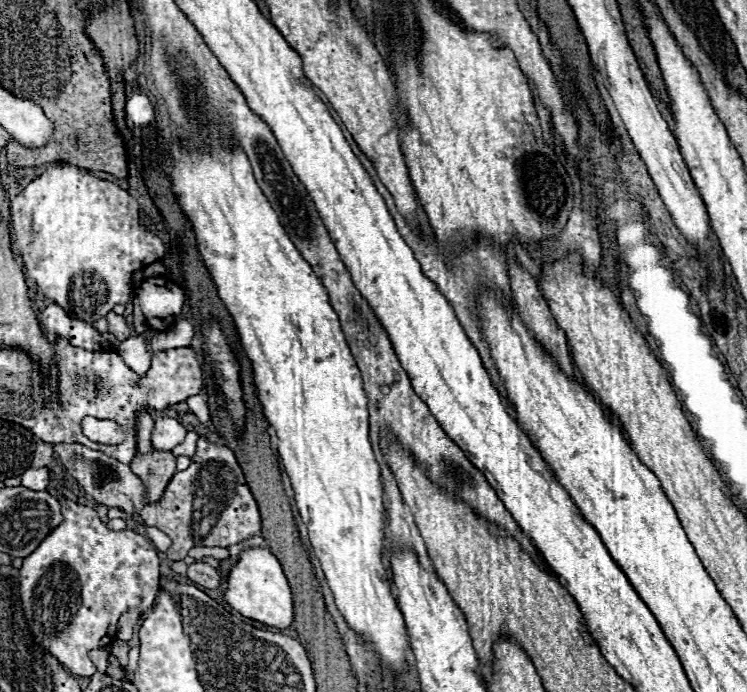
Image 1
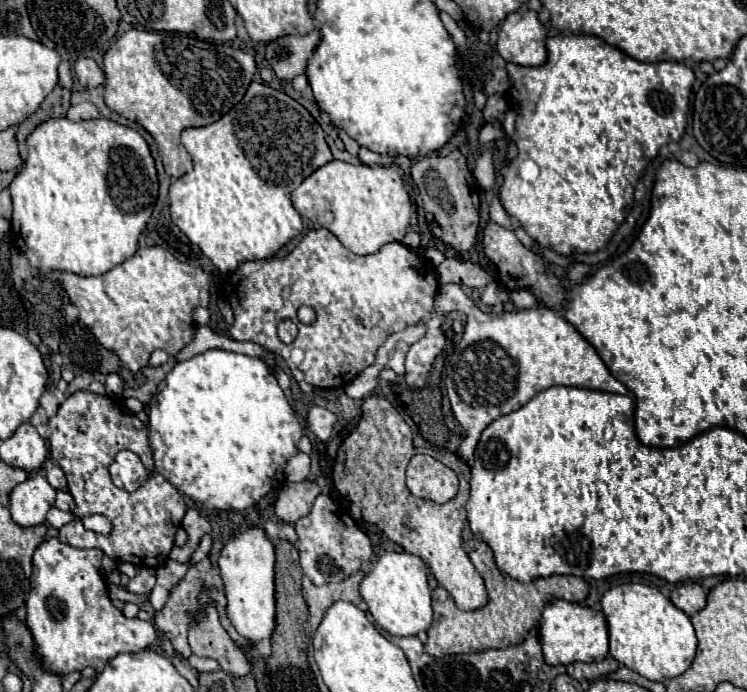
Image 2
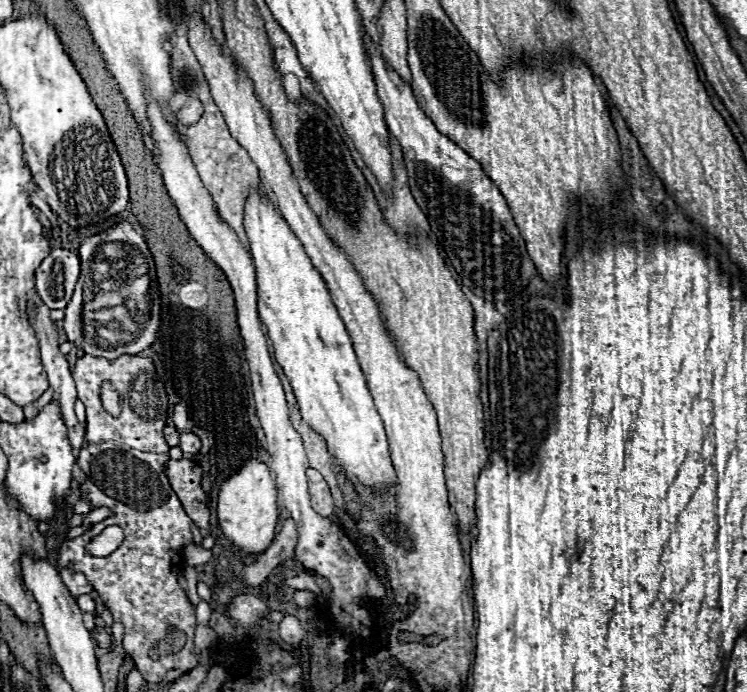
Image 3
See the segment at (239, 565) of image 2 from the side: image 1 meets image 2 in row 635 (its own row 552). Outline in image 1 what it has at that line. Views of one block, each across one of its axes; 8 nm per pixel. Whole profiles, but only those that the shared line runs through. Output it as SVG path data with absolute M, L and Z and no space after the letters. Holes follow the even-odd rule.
M248 548L240 552L236 566L228 574L228 588L224 600L242 616L274 628L288 628L292 624L292 596L288 580L278 558L268 548Z

